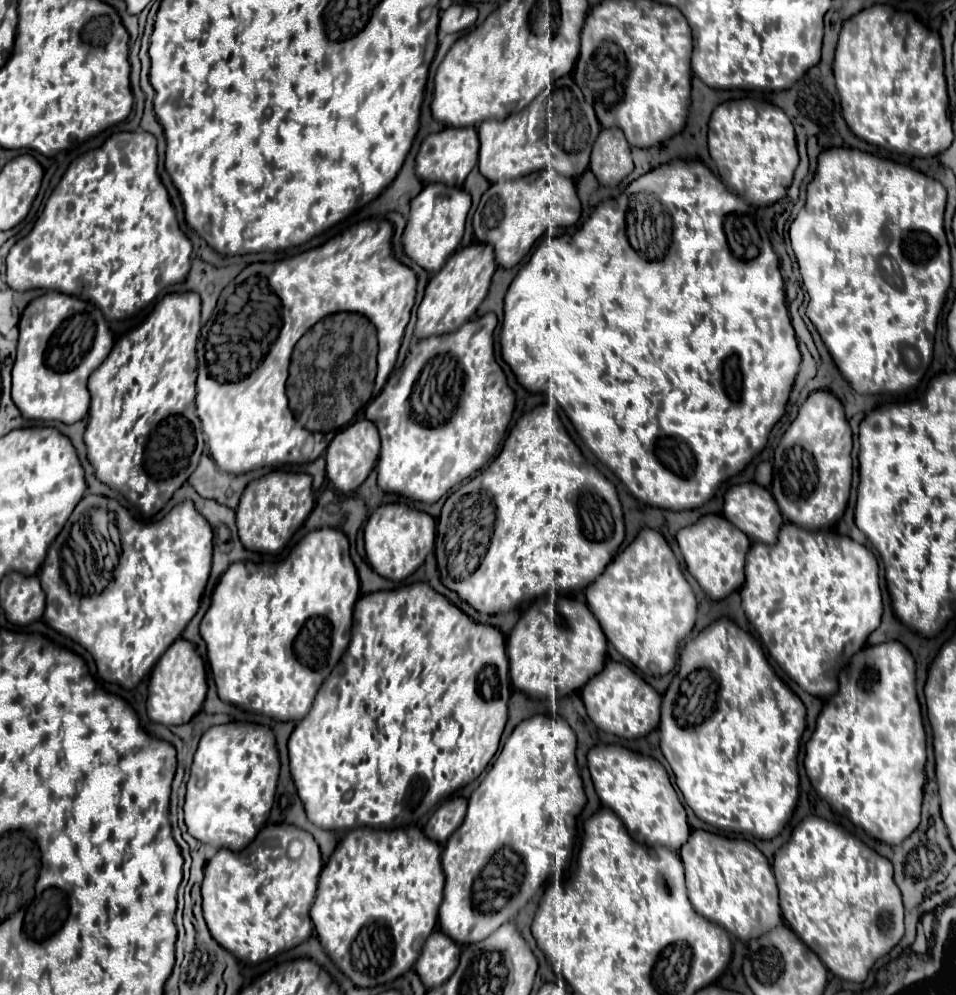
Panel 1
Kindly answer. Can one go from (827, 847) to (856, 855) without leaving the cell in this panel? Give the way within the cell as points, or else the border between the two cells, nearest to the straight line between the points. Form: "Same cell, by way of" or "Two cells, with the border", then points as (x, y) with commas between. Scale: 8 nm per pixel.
Same cell, by way of (846, 838)

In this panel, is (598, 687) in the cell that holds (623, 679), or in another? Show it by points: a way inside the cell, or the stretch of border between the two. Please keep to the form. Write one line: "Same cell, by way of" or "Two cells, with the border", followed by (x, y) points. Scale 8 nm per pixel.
Same cell, by way of (621, 674)

